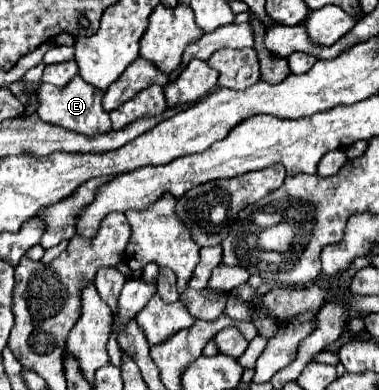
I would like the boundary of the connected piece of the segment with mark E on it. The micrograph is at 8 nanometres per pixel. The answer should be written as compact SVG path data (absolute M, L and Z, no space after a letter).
M75 76L65 88L57 88L57 86L41 82L37 86L37 90L35 90L35 98L37 98L37 114L39 114L39 118L43 122L63 126L67 130L87 134L87 136L105 134L105 132L113 130L109 114L101 106L103 92L95 90L93 86L89 86L81 76Z

